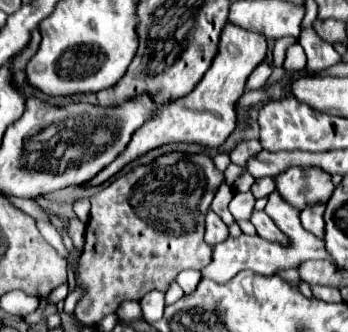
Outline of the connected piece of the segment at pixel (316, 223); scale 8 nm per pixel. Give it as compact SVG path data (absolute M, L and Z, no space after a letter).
M314 205L314 207L300 211L302 227L306 231L314 233L316 237L324 237L324 209L326 209L326 205Z

